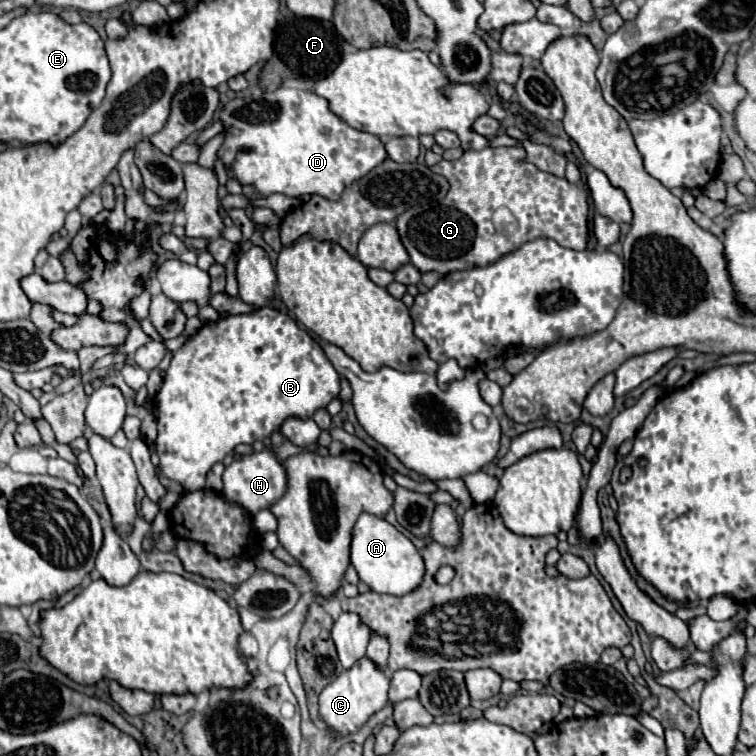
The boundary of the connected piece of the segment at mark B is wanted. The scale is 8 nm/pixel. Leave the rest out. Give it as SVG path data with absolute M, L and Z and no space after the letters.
M263 306L259 308L257 312L253 314L243 314L243 316L229 316L229 318L223 318L223 320L217 320L213 324L205 324L195 336L191 336L191 340L175 352L167 372L165 372L165 378L163 378L163 386L161 390L157 392L155 400L157 400L157 408L155 408L155 416L157 416L157 428L159 428L159 434L157 434L157 440L155 440L155 448L157 448L157 454L161 458L161 472L169 478L169 480L175 480L183 486L185 492L195 492L195 490L201 490L205 488L205 476L207 472L211 470L213 464L221 462L229 452L233 452L233 448L237 444L251 444L251 442L261 442L263 438L271 436L271 432L279 430L281 422L289 416L299 416L299 418L311 418L311 414L319 408L325 408L335 396L339 394L339 374L337 370L331 366L331 362L327 360L327 356L323 354L321 346L311 338L309 332L305 332L303 328L297 326L297 322L289 316L289 314L283 314L271 306Z

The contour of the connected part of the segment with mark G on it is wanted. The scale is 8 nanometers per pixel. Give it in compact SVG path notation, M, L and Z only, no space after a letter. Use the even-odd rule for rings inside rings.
M487 146L483 150L467 150L459 160L441 160L431 166L435 174L447 178L447 196L433 212L401 214L397 218L397 230L409 252L411 264L421 272L435 270L439 274L487 266L495 262L495 258L507 254L507 250L515 250L515 246L541 236L553 238L571 250L585 250L589 214L587 192L523 160L525 150L521 146ZM499 206L513 210L513 216L519 222L513 236L497 234L491 224L491 214Z

